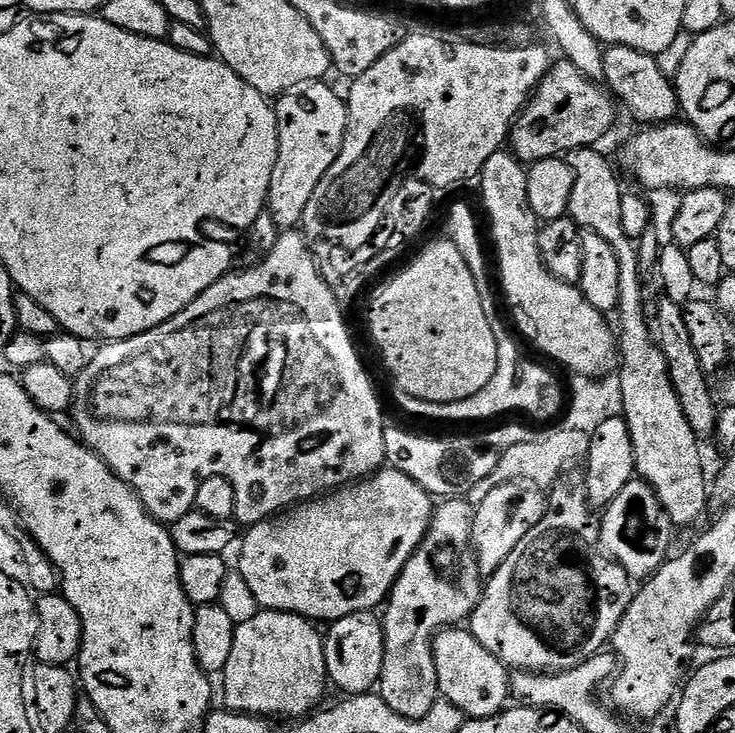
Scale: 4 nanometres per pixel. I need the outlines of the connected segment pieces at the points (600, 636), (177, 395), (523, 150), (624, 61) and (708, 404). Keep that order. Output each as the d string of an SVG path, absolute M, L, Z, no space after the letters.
M556 486L551 489L546 500L544 517L538 522L538 526L531 528L526 534L526 538L522 538L522 542L518 542L518 546L514 546L510 558L506 558L506 562L502 562L502 566L498 566L498 570L493 576L487 577L482 588L480 605L470 613L470 631L472 635L478 638L478 642L482 642L482 646L486 646L486 650L490 650L490 654L494 654L512 670L554 672L573 668L584 660L590 659L591 656L597 655L611 641L612 635L615 634L616 627L622 622L622 618L626 614L634 595L634 588L631 588L633 585L630 583L630 577L626 574L626 570L622 570L620 564L615 564L613 560L608 559L600 547L600 526L593 509L589 505L585 489L583 487L560 487Z
M284 230L281 231L278 242L274 246L274 250L270 250L268 255L263 257L253 268L248 268L245 272L233 271L231 274L225 274L221 280L214 282L214 286L210 286L199 298L194 302L190 302L190 306L186 306L174 318L170 318L166 323L158 325L149 331L132 336L126 340L111 341L101 345L96 357L93 355L80 375L74 380L74 395L72 398L72 407L70 416L76 419L75 431L78 433L79 439L87 444L90 451L95 452L97 456L101 456L108 464L108 469L114 473L120 480L128 483L132 489L137 492L140 501L143 502L144 508L147 509L149 515L155 517L161 523L170 526L176 520L183 518L185 512L193 511L196 508L196 495L198 494L198 486L206 478L214 478L215 476L226 476L231 480L234 486L234 498L236 499L235 519L241 525L251 526L260 524L285 510L291 509L293 506L299 506L309 500L315 500L321 494L327 494L333 490L339 490L353 482L359 482L383 469L386 461L384 459L384 430L386 421L384 421L384 412L380 409L380 400L376 397L376 388L372 385L372 380L359 356L356 353L356 344L348 337L348 324L344 321L345 309L336 298L336 293L324 280L324 276L320 272L320 266L317 257L312 257L309 241L305 239L299 231Z
M561 59L553 63L528 105L512 124L511 151L521 162L535 162L599 145L599 140L611 130L616 120L616 106L617 101L601 85L587 80L568 59Z
M609 45L604 51L605 83L611 93L630 108L633 116L644 126L673 121L679 113L679 100L673 81L658 69L651 53L632 47Z
M664 298L661 301L656 308L656 320L654 316L654 335L666 358L668 376L672 379L678 402L686 414L686 422L690 422L690 426L698 434L715 433L718 403L716 404L715 398L712 397L712 388L708 385L709 373L702 370L698 353L694 350L694 342L690 342L690 329L686 327L684 309L673 300Z

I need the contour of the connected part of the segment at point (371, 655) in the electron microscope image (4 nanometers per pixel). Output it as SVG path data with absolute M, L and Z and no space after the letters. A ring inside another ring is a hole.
M371 611L355 612L327 625L322 649L326 658L328 679L348 696L363 696L379 685L384 661L384 625Z

